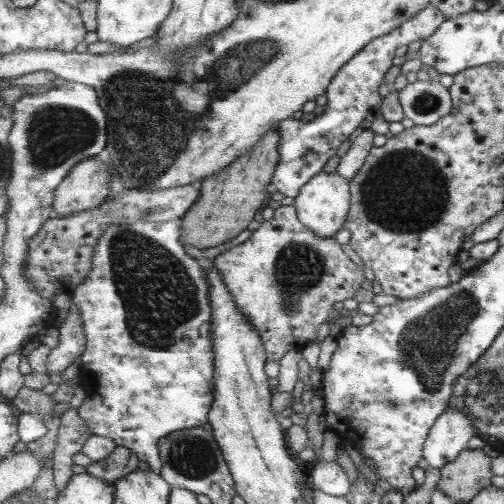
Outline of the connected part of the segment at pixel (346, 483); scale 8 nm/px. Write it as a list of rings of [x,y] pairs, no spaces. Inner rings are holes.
[[[321,461],[308,468],[311,488],[317,488],[333,496],[346,496],[350,493],[352,483],[349,474],[339,462]]]

